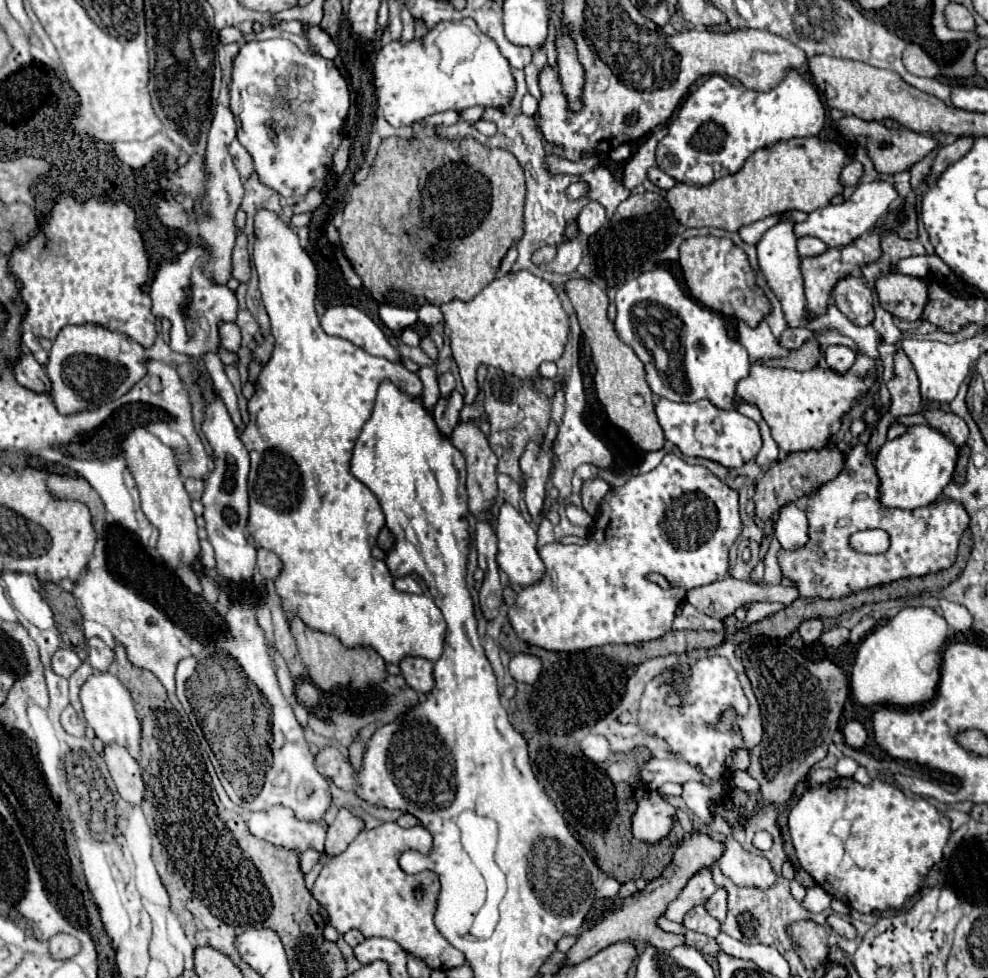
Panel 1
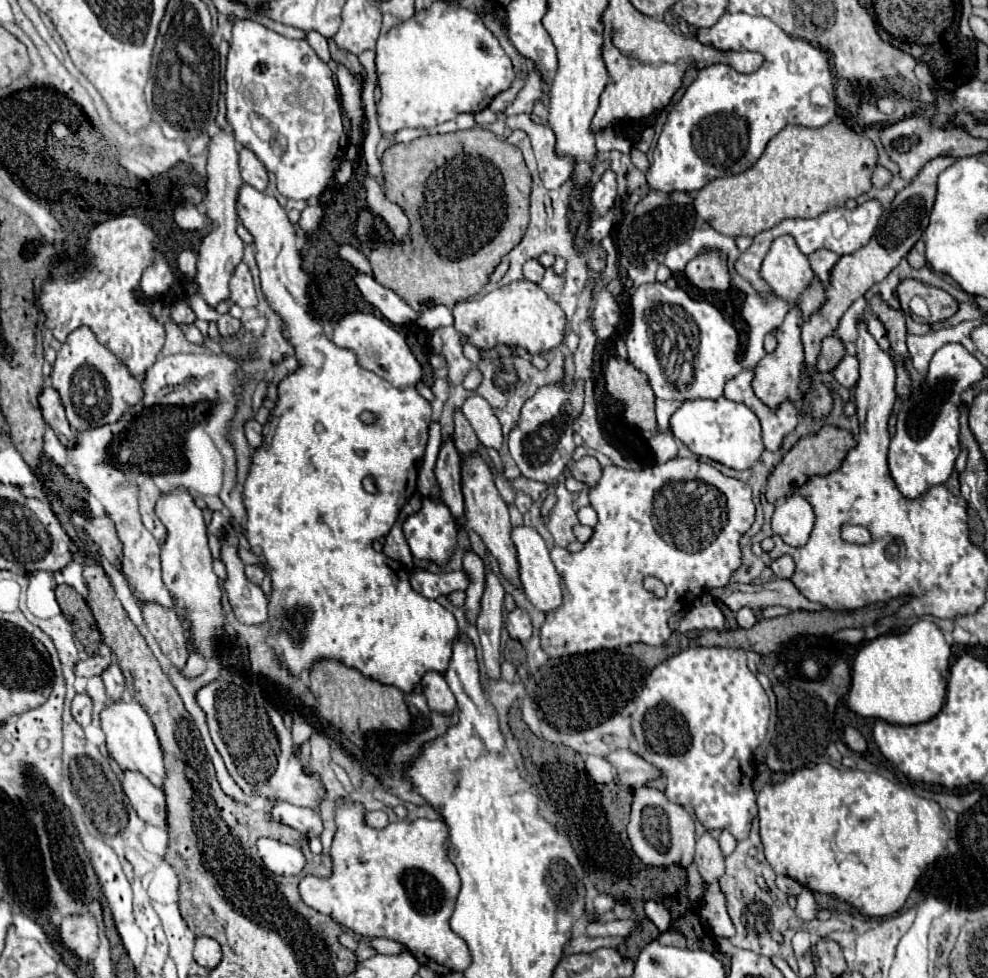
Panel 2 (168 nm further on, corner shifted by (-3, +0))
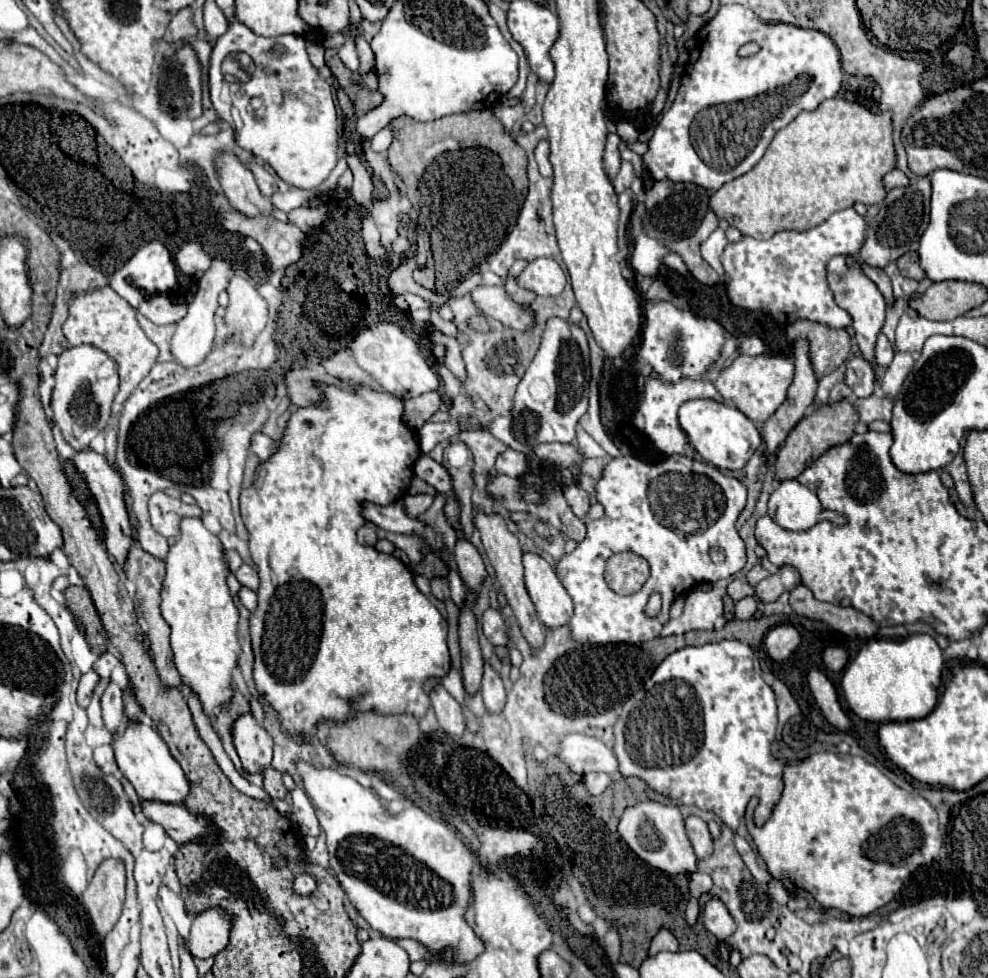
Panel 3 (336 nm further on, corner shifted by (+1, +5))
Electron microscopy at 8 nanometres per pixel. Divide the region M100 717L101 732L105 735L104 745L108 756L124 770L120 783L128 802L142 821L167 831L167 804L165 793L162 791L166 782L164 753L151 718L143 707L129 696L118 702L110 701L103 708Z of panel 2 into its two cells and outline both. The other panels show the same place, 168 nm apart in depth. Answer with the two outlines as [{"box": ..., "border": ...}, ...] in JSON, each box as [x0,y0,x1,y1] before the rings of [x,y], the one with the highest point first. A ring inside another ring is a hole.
[{"box":[101,696,166,788],"border":[[[125,696],[118,702],[110,701],[101,713],[101,732],[105,735],[104,745],[108,756],[112,757],[121,770],[137,771],[149,779],[157,788],[162,788],[166,782],[164,753],[155,732],[155,726],[147,712],[133,700]]]},{"box":[122,770,168,830],"border":[[[124,770],[122,789],[135,813],[142,821],[168,830],[166,796],[149,779],[137,771]]]}]

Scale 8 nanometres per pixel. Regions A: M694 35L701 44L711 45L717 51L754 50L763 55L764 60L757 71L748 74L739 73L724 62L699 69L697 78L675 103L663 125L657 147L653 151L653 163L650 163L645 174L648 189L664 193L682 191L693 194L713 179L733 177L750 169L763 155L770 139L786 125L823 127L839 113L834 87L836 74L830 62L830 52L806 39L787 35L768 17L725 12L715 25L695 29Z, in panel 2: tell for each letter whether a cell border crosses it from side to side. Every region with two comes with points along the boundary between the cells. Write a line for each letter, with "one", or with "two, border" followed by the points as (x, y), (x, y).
A: one

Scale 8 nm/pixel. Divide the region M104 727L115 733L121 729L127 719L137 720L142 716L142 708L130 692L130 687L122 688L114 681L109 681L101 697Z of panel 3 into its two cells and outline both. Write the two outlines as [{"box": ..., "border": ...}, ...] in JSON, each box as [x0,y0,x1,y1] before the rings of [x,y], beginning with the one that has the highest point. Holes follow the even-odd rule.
[{"box":[101,681,124,733],"border":[[[109,681],[101,697],[102,717],[104,727],[110,732],[115,733],[121,729],[124,721],[124,688]]]},{"box":[124,687,142,720],"border":[[[130,687],[124,688],[124,715],[127,719],[137,720],[142,716],[142,708],[130,692]]]}]

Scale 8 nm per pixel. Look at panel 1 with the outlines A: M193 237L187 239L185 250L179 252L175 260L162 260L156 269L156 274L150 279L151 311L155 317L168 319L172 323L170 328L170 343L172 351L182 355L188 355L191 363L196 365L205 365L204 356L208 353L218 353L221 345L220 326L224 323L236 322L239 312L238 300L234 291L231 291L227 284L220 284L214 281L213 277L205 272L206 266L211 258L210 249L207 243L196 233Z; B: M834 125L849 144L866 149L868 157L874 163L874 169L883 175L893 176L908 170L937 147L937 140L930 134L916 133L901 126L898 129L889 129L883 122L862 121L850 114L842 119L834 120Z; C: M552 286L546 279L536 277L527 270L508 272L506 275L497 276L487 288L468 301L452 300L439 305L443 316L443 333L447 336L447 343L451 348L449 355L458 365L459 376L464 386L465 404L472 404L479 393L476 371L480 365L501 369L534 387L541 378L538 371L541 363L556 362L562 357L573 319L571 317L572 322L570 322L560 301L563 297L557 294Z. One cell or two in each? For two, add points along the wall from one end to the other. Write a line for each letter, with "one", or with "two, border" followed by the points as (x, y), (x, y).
A: one
B: one
C: one

